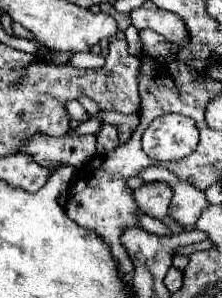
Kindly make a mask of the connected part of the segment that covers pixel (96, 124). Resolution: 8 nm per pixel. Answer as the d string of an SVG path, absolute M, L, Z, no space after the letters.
M91 118L88 121L79 124L75 129L70 128L67 135L83 135L83 134L96 134L101 129L102 122L97 118Z

